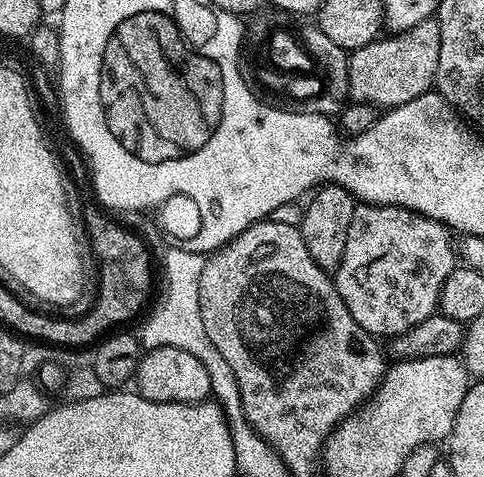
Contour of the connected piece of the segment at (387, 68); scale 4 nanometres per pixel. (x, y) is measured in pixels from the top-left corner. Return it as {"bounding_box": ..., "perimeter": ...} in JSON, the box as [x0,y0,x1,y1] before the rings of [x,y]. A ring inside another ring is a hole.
{"bounding_box":[349,18,439,110],"perimeter":[[[430,18],[405,32],[386,35],[367,46],[352,49],[349,60],[349,95],[354,101],[372,104],[378,110],[398,108],[434,87],[439,70],[439,22]]]}

